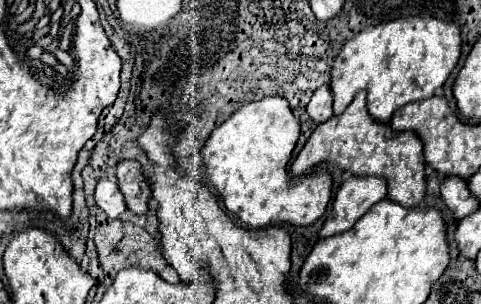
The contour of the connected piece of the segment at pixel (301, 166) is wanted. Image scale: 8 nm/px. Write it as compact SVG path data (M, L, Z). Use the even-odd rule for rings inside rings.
M358 92L344 114L332 116L324 124L318 124L296 160L290 164L294 176L312 172L318 164L330 162L354 176L382 176L388 184L388 200L402 204L404 208L420 206L426 194L422 142L412 132L394 132L386 124L374 122L366 112L366 92Z

